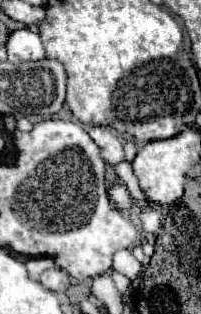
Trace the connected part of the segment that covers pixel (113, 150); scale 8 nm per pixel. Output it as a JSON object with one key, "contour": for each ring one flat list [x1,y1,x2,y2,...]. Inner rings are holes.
{"contour":[[96,125,88,129,88,135,92,137,92,141,100,147,100,155,108,165,116,165,120,161,124,161,124,151,122,151,122,139,118,135,114,135,108,127]]}

